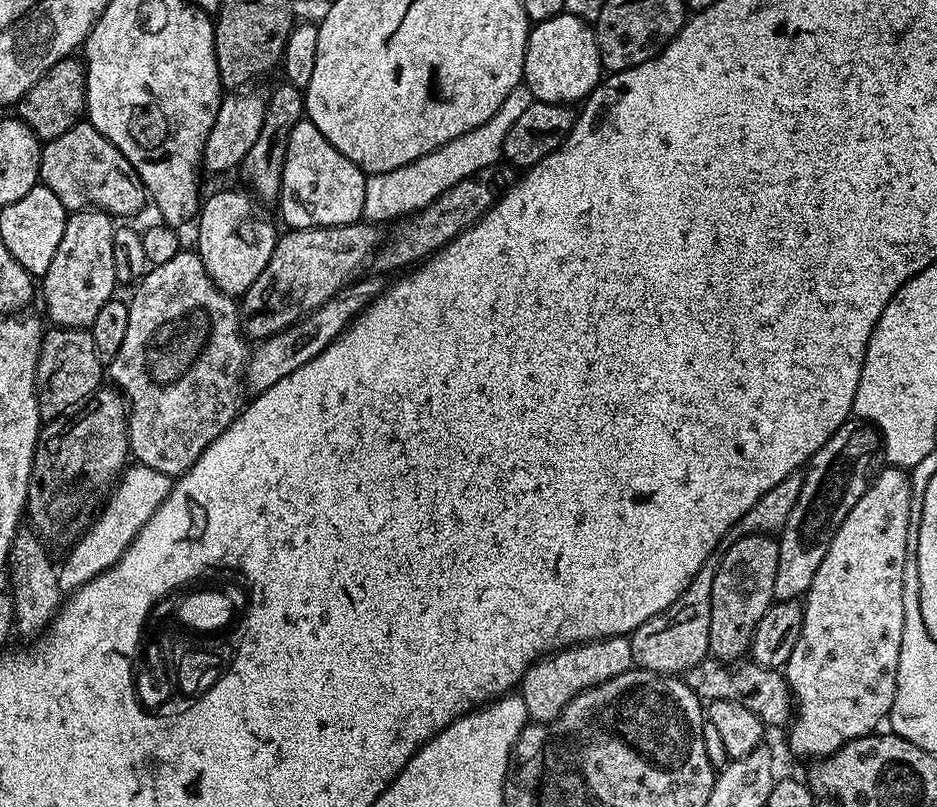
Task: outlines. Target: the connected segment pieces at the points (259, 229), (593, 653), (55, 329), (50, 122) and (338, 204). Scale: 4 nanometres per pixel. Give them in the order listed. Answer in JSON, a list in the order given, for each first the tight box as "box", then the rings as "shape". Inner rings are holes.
[{"box":[195,192,278,298],"shape":[[[216,192],[212,197],[203,201],[198,213],[200,225],[196,228],[195,251],[200,253],[201,266],[204,267],[204,275],[212,281],[212,287],[217,292],[228,298],[243,297],[248,287],[260,279],[262,270],[266,270],[266,262],[272,257],[278,243],[276,232],[264,220],[252,220],[250,204],[240,192]]]},{"box":[518,636,633,724],"shape":[[[605,636],[603,640],[589,640],[587,644],[578,644],[547,658],[537,661],[524,676],[518,688],[518,695],[526,702],[529,721],[548,724],[578,694],[605,684],[610,678],[629,671],[633,667],[632,642],[628,636]]]},{"box":[35,326,102,422],"shape":[[[52,326],[49,329],[40,337],[35,377],[36,402],[41,421],[44,422],[71,413],[77,406],[83,405],[102,384],[102,362],[94,350],[91,334],[78,328]]]},{"box":[19,55,88,142],"shape":[[[70,55],[58,61],[19,101],[19,117],[36,133],[41,141],[47,142],[66,134],[75,124],[81,123],[88,103],[88,74],[83,59]]]},{"box":[278,118,366,230],"shape":[[[301,118],[289,134],[284,169],[281,172],[278,205],[284,220],[295,230],[306,228],[340,228],[343,224],[355,224],[364,215],[366,202],[366,173],[350,158],[346,158],[314,126],[312,121]]]}]

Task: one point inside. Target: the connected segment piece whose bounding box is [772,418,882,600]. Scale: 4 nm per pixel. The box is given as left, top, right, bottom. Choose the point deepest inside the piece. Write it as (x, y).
(840, 471)

